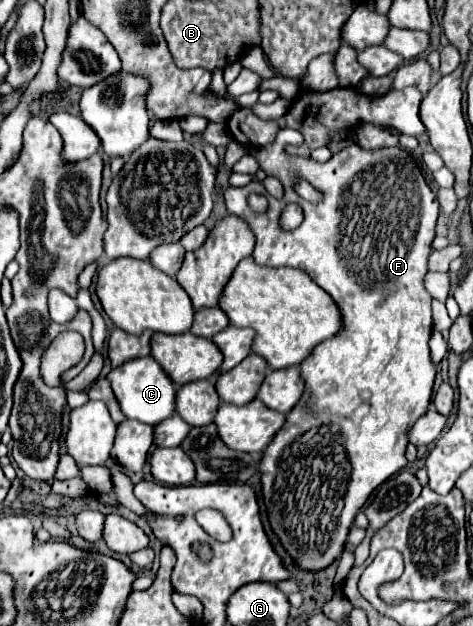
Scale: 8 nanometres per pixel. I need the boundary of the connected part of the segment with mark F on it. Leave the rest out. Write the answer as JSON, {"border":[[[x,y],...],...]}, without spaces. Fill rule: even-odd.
{"border":[[[350,144],[328,162],[316,162],[312,158],[288,158],[286,162],[284,158],[286,156],[280,160],[280,182],[284,186],[282,200],[270,196],[258,180],[252,180],[242,188],[226,188],[224,200],[228,212],[242,216],[250,224],[256,236],[252,256],[258,264],[294,266],[304,270],[330,294],[342,316],[342,330],[320,342],[300,364],[304,396],[288,412],[282,430],[276,432],[260,460],[262,500],[272,532],[296,566],[306,572],[320,572],[340,558],[350,526],[368,496],[408,464],[404,456],[408,430],[426,414],[430,404],[436,368],[428,348],[432,312],[430,296],[424,288],[424,274],[434,240],[438,200],[426,184],[418,162],[404,148],[366,150],[358,144]],[[292,172],[304,176],[320,190],[322,202],[312,204],[296,196],[292,192]],[[250,192],[268,198],[270,206],[266,214],[254,214],[248,208],[246,198]],[[292,200],[302,206],[304,222],[294,232],[284,232],[278,226],[278,218],[282,206]]]}

